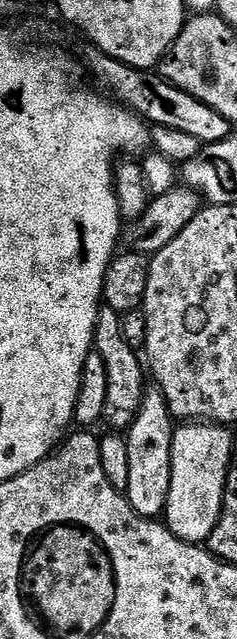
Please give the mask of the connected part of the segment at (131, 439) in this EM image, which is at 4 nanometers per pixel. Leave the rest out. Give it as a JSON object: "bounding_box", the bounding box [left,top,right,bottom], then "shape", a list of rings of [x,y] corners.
{"bounding_box":[124,388,175,518],"shape":[[[157,388],[147,389],[142,396],[140,410],[125,433],[128,446],[128,486],[124,495],[136,514],[158,518],[165,513],[172,474],[172,438],[175,427],[162,392]]]}

